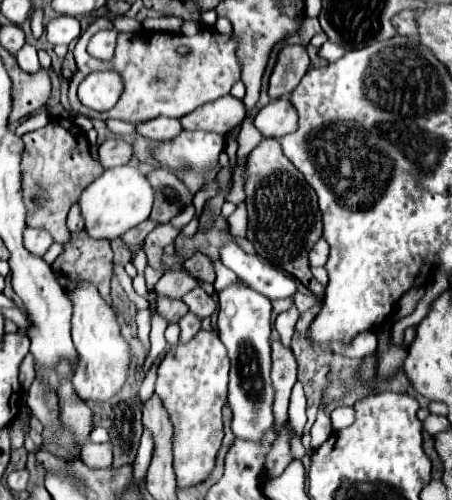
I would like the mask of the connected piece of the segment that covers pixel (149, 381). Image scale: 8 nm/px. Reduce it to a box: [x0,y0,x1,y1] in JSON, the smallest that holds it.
[140,362,158,404]

